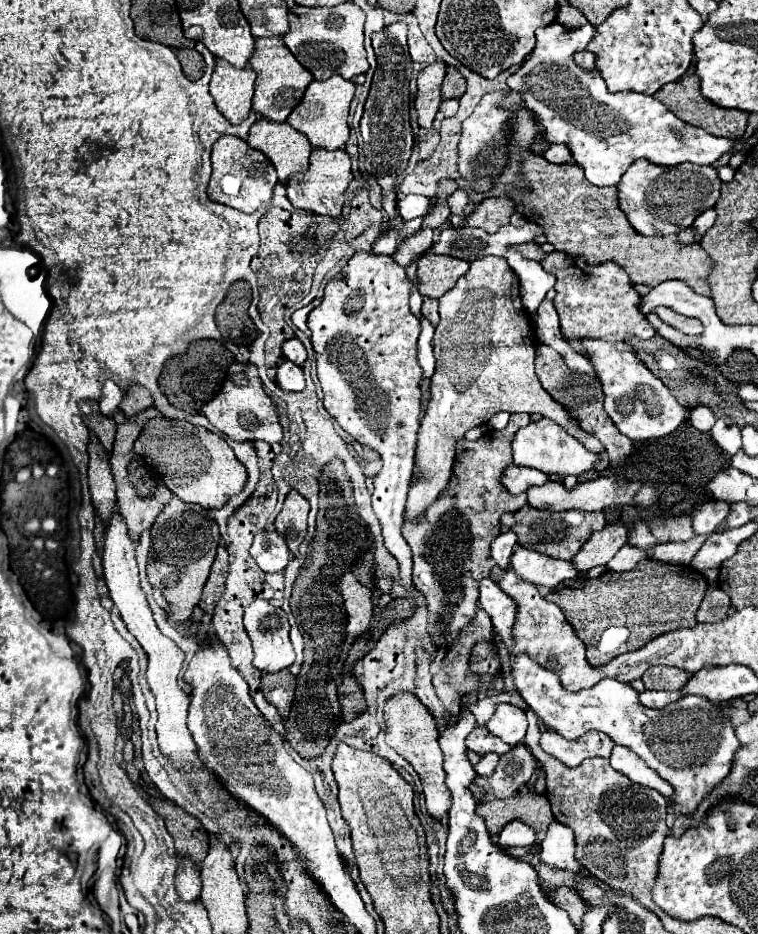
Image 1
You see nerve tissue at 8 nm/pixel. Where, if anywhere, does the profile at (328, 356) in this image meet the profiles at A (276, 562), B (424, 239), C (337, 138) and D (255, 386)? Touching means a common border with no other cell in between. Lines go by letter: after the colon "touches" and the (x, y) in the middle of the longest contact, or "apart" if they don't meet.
A: apart
B: touches (397, 262)
C: apart
D: apart

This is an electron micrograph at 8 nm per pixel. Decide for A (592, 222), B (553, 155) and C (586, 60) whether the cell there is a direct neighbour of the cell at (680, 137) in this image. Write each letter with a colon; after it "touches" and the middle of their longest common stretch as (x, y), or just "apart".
A: touches (587, 178)
B: touches (565, 146)
C: touches (578, 64)

